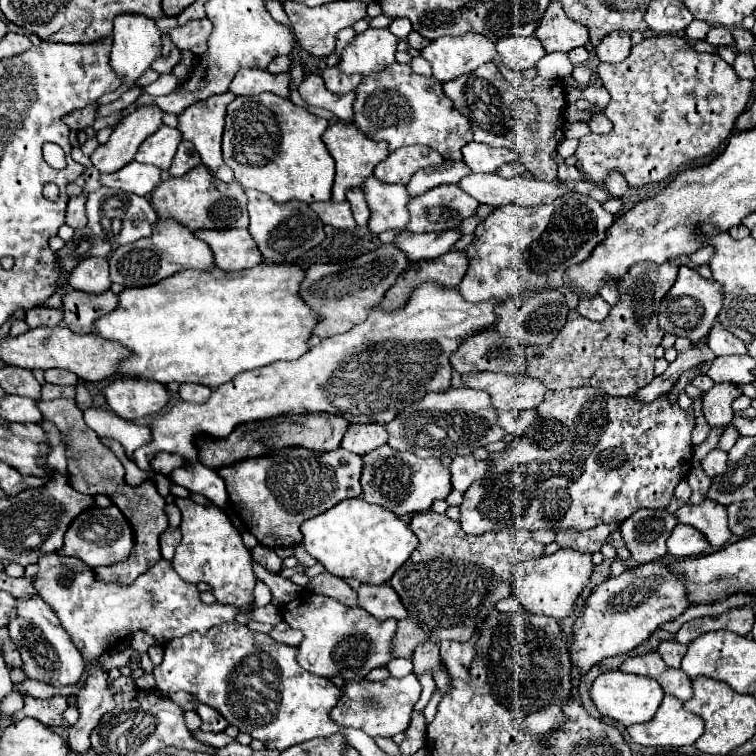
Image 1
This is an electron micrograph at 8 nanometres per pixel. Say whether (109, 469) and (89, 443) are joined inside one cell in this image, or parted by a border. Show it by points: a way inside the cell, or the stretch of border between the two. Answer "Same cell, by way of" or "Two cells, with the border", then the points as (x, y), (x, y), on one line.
Same cell, by way of (96, 460)

